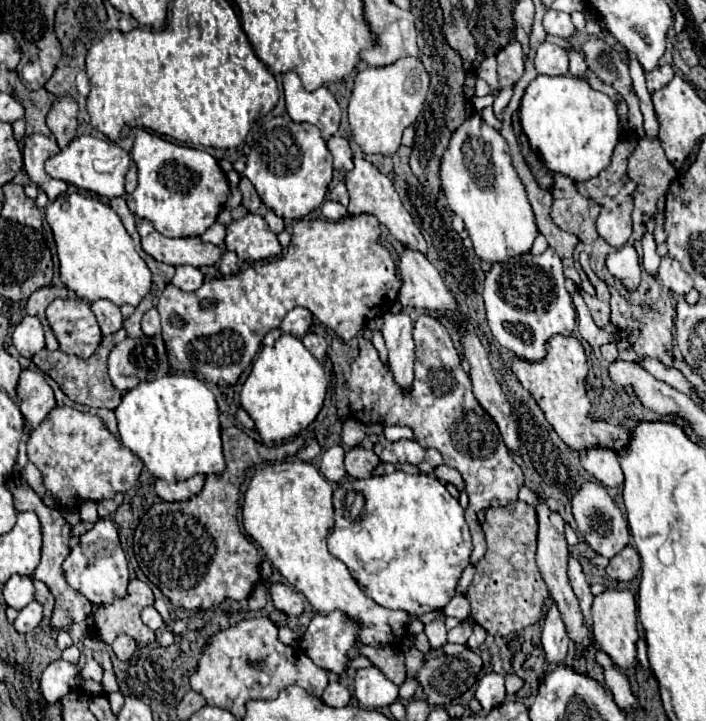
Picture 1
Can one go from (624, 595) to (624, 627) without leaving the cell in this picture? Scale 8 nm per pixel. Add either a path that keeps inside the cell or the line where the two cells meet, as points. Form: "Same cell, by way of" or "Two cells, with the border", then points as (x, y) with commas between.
Same cell, by way of (624, 611)

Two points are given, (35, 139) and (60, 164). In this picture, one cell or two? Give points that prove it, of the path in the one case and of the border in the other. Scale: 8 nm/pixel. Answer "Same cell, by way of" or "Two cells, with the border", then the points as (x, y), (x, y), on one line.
Two cells, with the border (61, 149), (56, 156), (46, 162), (45, 169), (52, 178), (64, 180), (71, 187)

